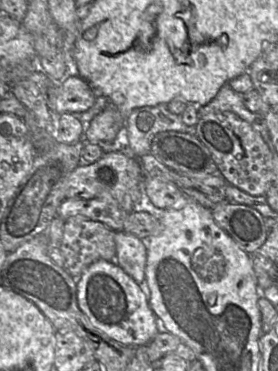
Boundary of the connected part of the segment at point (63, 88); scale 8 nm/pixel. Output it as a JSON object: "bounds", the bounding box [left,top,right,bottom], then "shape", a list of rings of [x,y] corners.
{"bounds":[48,76,95,114],"shape":[[[70,76],[61,82],[57,97],[48,107],[54,114],[79,114],[91,108],[95,99],[94,90],[83,78]]]}

